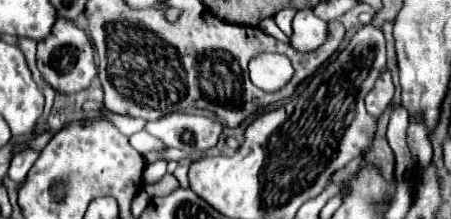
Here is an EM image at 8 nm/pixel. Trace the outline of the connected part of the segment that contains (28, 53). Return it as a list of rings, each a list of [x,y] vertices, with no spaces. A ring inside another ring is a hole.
[[[18,38],[18,48],[24,52],[26,62],[28,62],[28,68],[32,70],[34,80],[40,82],[40,72],[38,72],[38,68],[36,68],[36,60],[34,60],[34,56],[36,56],[36,40],[30,40],[30,38]]]

